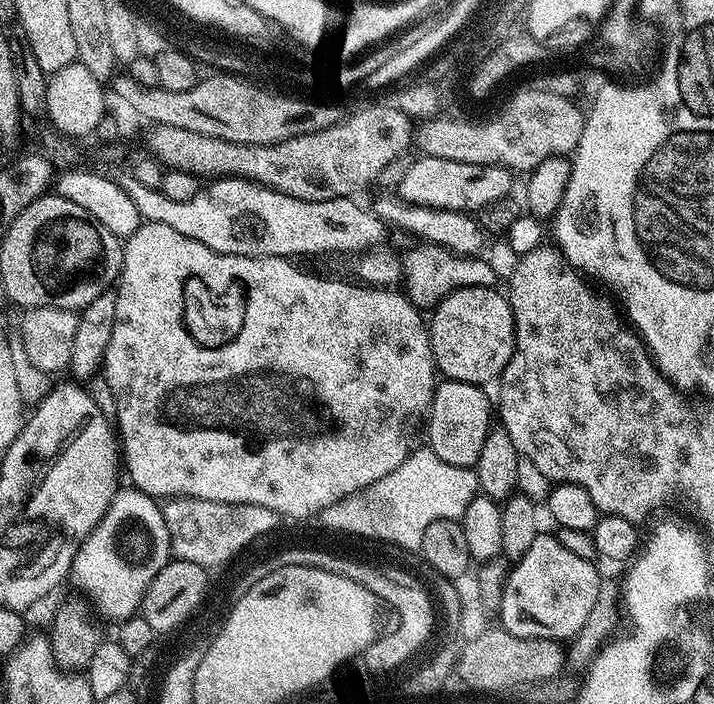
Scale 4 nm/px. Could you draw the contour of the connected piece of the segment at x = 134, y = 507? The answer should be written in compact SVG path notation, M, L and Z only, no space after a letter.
M121 487L117 491L98 526L94 526L94 530L82 542L70 573L70 584L92 605L95 615L100 618L105 616L108 620L116 620L115 622L126 621L140 612L140 603L144 600L150 582L154 582L156 575L168 565L172 556L171 535L167 532L161 505L139 488L127 487Z

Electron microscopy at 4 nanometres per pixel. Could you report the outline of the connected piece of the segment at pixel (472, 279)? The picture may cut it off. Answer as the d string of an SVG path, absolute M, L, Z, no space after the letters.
M417 243L417 248L412 248L402 256L402 288L409 300L421 310L431 309L439 304L443 296L448 296L459 288L496 288L496 268L488 260L483 260L483 255L460 255L448 248L432 243Z

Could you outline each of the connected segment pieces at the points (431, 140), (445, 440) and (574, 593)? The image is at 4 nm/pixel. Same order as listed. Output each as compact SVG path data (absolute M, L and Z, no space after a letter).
M525 86L521 96L516 96L515 102L505 103L493 120L484 120L481 124L471 124L468 120L440 120L444 118L425 120L415 129L414 142L423 155L430 157L464 162L467 165L502 165L512 172L529 172L548 157L569 155L575 151L582 138L586 112L574 101L562 94L552 93L543 86Z
M441 379L432 395L432 407L428 415L428 446L447 465L458 466L462 470L475 467L482 444L490 429L490 404L481 385Z
M540 534L534 538L533 545L530 546L524 554L522 554L520 560L515 561L511 565L510 571L507 573L507 579L503 583L503 592L501 594L501 606L499 610L499 623L503 626L507 632L514 634L515 636L521 636L522 638L530 638L531 640L555 640L557 642L568 642L576 635L576 632L580 631L582 624L586 618L589 617L590 610L593 609L594 602L597 601L598 590L602 572L596 569L597 565L591 560L586 558L578 558L570 550L566 550L566 546L562 546L562 542L558 542L555 535Z

